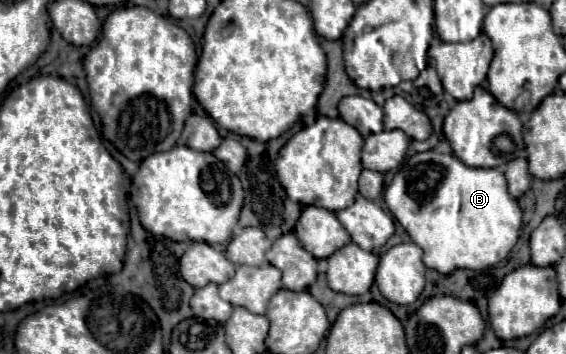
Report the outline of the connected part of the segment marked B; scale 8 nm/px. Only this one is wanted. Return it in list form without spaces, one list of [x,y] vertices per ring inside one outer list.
[[[434,150],[414,154],[396,172],[392,184],[384,192],[388,210],[410,234],[424,256],[424,264],[440,274],[452,274],[454,270],[484,270],[502,262],[516,246],[522,226],[522,210],[518,202],[508,194],[506,178],[496,168],[470,168],[462,164],[454,154],[440,154]]]

